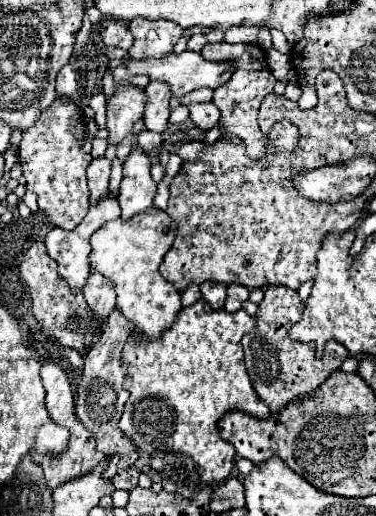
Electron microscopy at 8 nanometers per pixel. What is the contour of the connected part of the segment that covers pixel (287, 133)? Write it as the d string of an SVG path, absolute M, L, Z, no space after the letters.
M277 122L273 127L284 127L281 134L271 141L271 147L277 147L278 151L293 151L299 142L299 130L291 122Z

